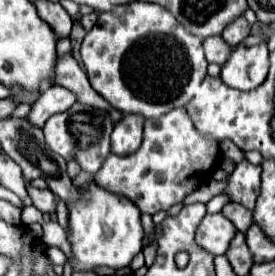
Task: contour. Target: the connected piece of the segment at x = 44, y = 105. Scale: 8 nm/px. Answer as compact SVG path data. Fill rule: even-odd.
M51 85L49 89L45 89L41 93L41 97L31 105L31 111L29 115L25 117L31 125L37 125L37 127L43 127L45 121L55 115L55 113L63 113L67 111L73 103L75 103L75 95L71 91L67 91L65 87L59 87L59 85Z

